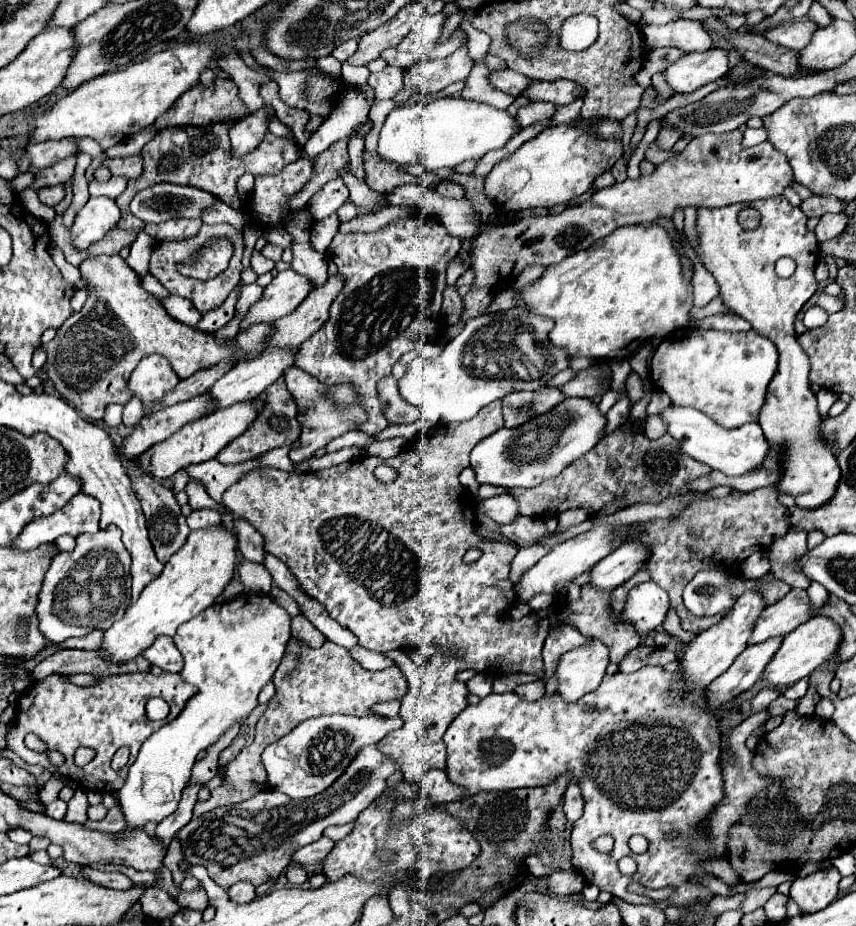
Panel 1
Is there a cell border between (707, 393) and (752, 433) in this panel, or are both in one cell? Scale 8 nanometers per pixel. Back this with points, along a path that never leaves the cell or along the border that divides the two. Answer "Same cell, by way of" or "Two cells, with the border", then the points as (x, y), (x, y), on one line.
Two cells, with the border (672, 404), (678, 407), (699, 409), (716, 423), (726, 427), (726, 429), (735, 429), (748, 423), (758, 422)

